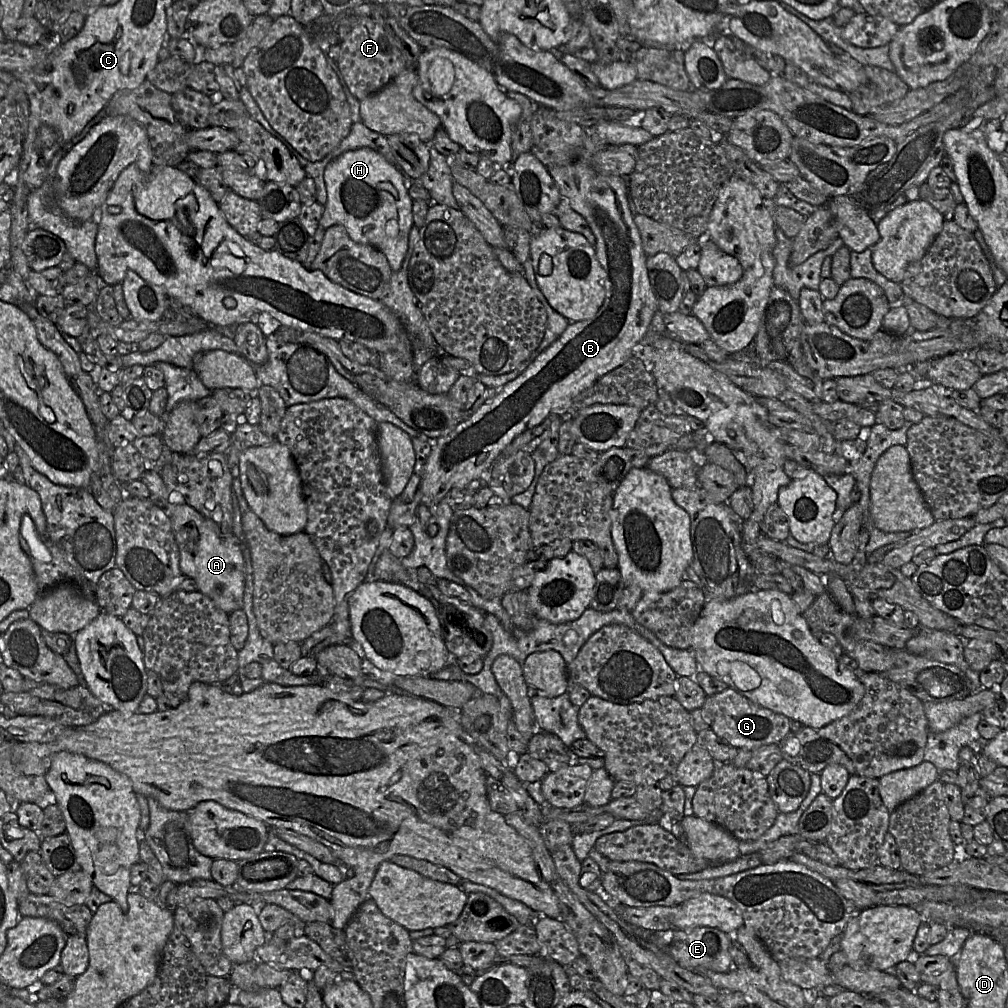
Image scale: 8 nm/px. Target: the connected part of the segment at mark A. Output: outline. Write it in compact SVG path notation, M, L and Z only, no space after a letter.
M154 468L145 470L139 479L150 490L150 500L161 507L171 520L175 541L180 552L180 570L185 577L194 580L197 591L209 597L214 604L230 615L243 608L245 591L245 561L241 541L231 533L223 533L213 520L204 517L187 504L169 502L167 490L159 472Z

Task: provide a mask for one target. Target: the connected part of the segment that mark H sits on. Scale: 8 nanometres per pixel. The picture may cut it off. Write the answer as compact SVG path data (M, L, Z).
M362 147L349 150L333 159L324 170L327 201L320 227L342 225L349 237L380 250L392 271L398 271L408 250L413 224L412 202L403 176L379 152Z

